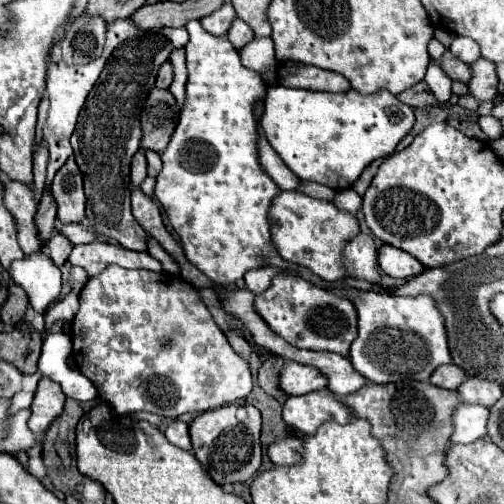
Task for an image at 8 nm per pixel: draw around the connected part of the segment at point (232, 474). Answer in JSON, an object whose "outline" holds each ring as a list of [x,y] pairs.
{"outline":[[[241,403],[223,405],[195,417],[189,429],[191,429],[195,457],[215,483],[225,485],[225,483],[247,481],[259,471],[261,467],[261,443],[259,443],[261,413],[257,407],[241,405]]]}

